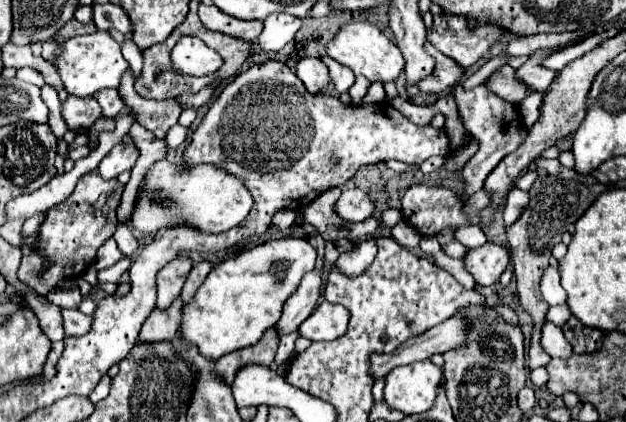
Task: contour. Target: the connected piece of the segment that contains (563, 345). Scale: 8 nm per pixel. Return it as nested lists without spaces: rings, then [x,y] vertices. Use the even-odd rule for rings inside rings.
[[[545,321],[543,327],[541,327],[541,345],[543,345],[543,349],[545,349],[551,357],[563,359],[563,357],[571,357],[571,355],[573,355],[571,345],[567,343],[563,331],[561,331],[557,325],[549,323],[549,321]]]

